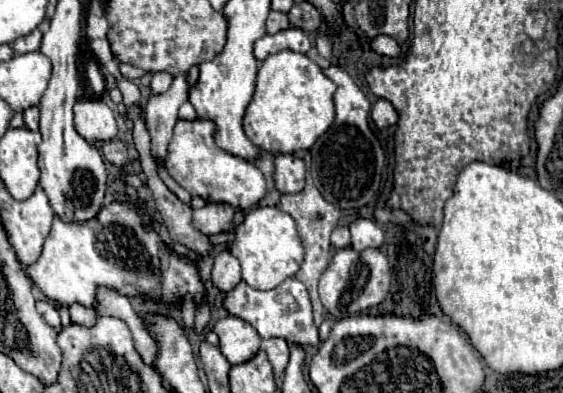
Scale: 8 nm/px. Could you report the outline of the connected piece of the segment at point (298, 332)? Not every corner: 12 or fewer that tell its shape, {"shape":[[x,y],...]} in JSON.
{"shape":[[297,278],[273,290],[237,284],[229,314],[261,338],[317,346],[309,292]]}

